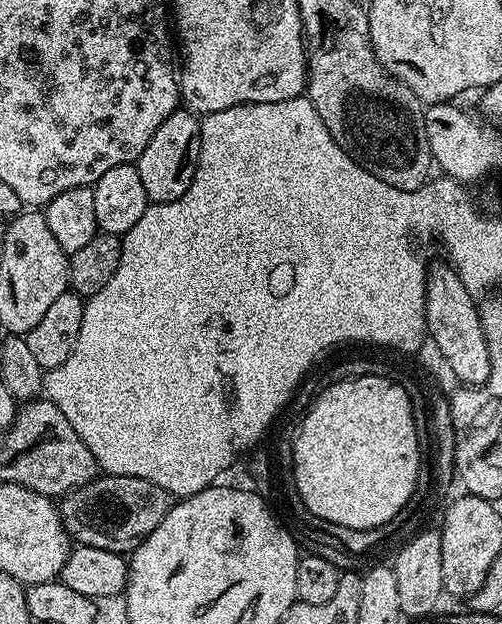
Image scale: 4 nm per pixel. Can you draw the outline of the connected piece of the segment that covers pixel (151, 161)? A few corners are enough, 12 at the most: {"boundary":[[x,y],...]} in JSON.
{"boundary":[[172,112],[135,161],[143,190],[170,204],[191,186],[201,122]]}

